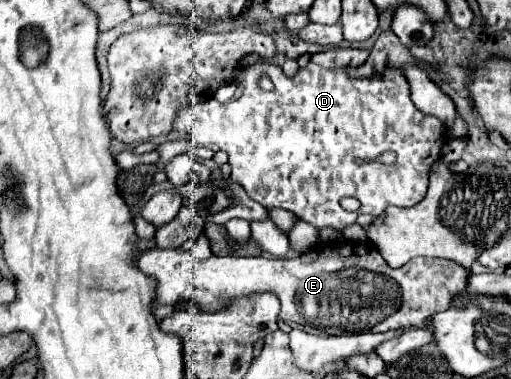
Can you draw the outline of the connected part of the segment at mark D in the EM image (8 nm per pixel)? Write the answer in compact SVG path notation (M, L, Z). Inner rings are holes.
M257 62L249 68L243 68L241 70L241 76L239 76L239 82L243 84L243 94L235 100L235 102L229 102L229 104L219 104L215 98L211 100L205 100L205 102L199 102L199 104L189 104L189 122L187 122L187 135L189 138L197 138L198 146L211 146L217 145L221 150L225 150L229 154L229 164L231 164L231 180L239 186L245 188L245 192L259 204L267 206L267 208L283 208L283 210L289 210L293 212L295 216L299 216L301 220L313 224L315 228L345 228L349 224L355 222L357 218L357 212L347 212L345 208L341 208L339 200L345 198L345 196L353 196L361 202L361 208L359 212L365 212L365 214L371 214L371 216L379 216L381 212L385 212L387 206L405 206L405 208L411 208L415 204L419 204L425 194L427 194L427 182L429 182L429 168L431 164L435 162L435 156L439 158L439 150L441 150L441 144L445 140L445 126L441 124L441 120L437 120L435 116L427 116L423 114L421 110L415 108L415 104L411 102L409 98L409 84L405 80L405 76L393 68L393 70L385 70L383 76L369 76L369 78L349 78L345 74L343 68L339 70L325 70L313 62L309 62L303 70L299 70L295 76L287 78L283 74L281 68L277 66L271 66L271 64L265 64L265 62ZM263 72L271 78L273 82L273 90L271 92L265 92L263 88L259 88L259 78L263 76ZM383 152L395 152L395 162L393 164L385 164L379 160L379 156ZM357 158L367 158L365 164L355 164Z

